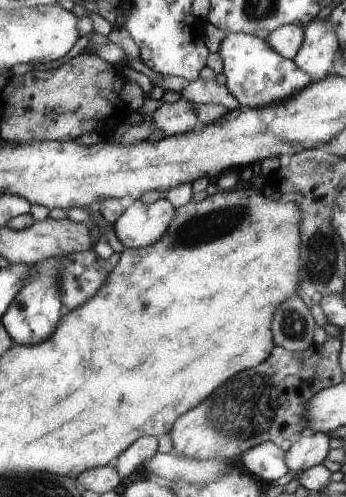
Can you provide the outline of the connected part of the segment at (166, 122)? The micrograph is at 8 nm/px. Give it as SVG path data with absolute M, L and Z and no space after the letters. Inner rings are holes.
M182 98L173 104L162 104L151 117L157 128L162 130L164 137L190 131L196 121L192 103Z

